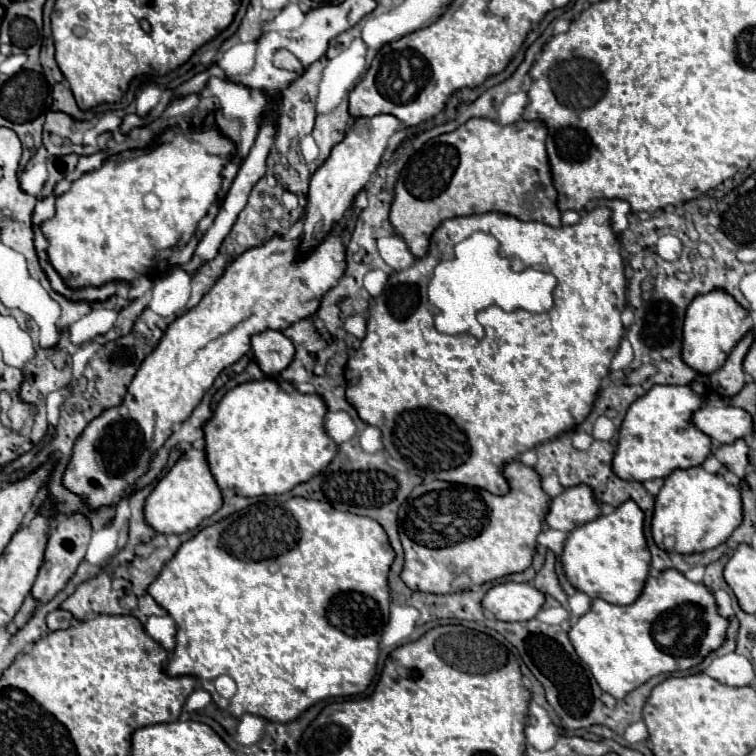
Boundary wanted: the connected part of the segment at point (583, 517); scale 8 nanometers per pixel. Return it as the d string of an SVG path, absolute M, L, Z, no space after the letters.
M575 485L551 501L545 523L557 531L573 531L575 527L589 523L599 515L601 509L593 489L587 485Z

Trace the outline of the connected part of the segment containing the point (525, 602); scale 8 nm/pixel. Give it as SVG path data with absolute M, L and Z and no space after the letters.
M499 583L483 599L483 607L499 621L529 621L545 605L545 593L529 583Z

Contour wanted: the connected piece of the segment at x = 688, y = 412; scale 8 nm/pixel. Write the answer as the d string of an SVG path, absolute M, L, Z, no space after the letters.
M653 385L627 409L613 457L615 475L627 481L651 481L657 477L667 477L675 469L701 465L711 453L713 445L711 437L699 431L691 417L703 405L705 399L693 393L689 385Z

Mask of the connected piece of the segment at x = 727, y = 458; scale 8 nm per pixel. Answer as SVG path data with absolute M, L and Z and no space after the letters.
M743 439L731 443L731 445L719 445L713 449L713 455L739 479L745 479L747 467L749 467L749 447Z

